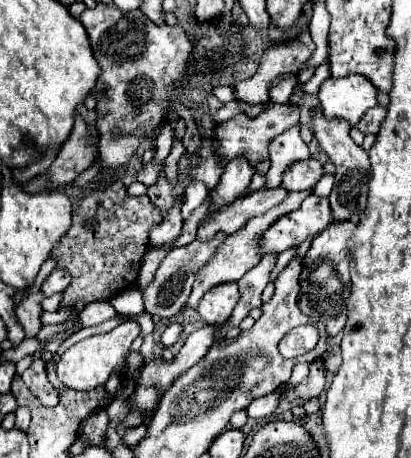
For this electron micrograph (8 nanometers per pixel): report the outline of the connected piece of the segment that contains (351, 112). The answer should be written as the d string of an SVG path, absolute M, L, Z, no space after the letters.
M365 76L327 78L319 90L325 120L345 120L355 126L369 108L377 106L377 88Z

